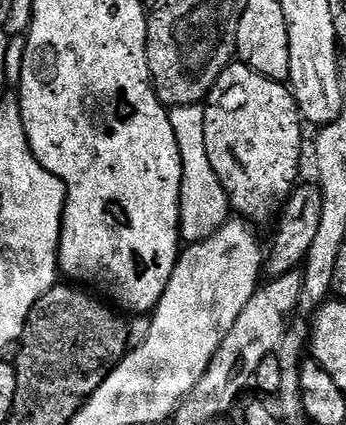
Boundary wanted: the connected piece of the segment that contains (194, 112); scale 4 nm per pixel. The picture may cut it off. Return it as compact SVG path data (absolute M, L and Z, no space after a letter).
M198 103L184 107L172 107L169 114L173 133L177 137L177 149L181 149L183 180L179 198L179 234L184 244L199 243L207 239L217 229L221 229L229 219L227 194L209 165L209 153L205 150L205 113Z

